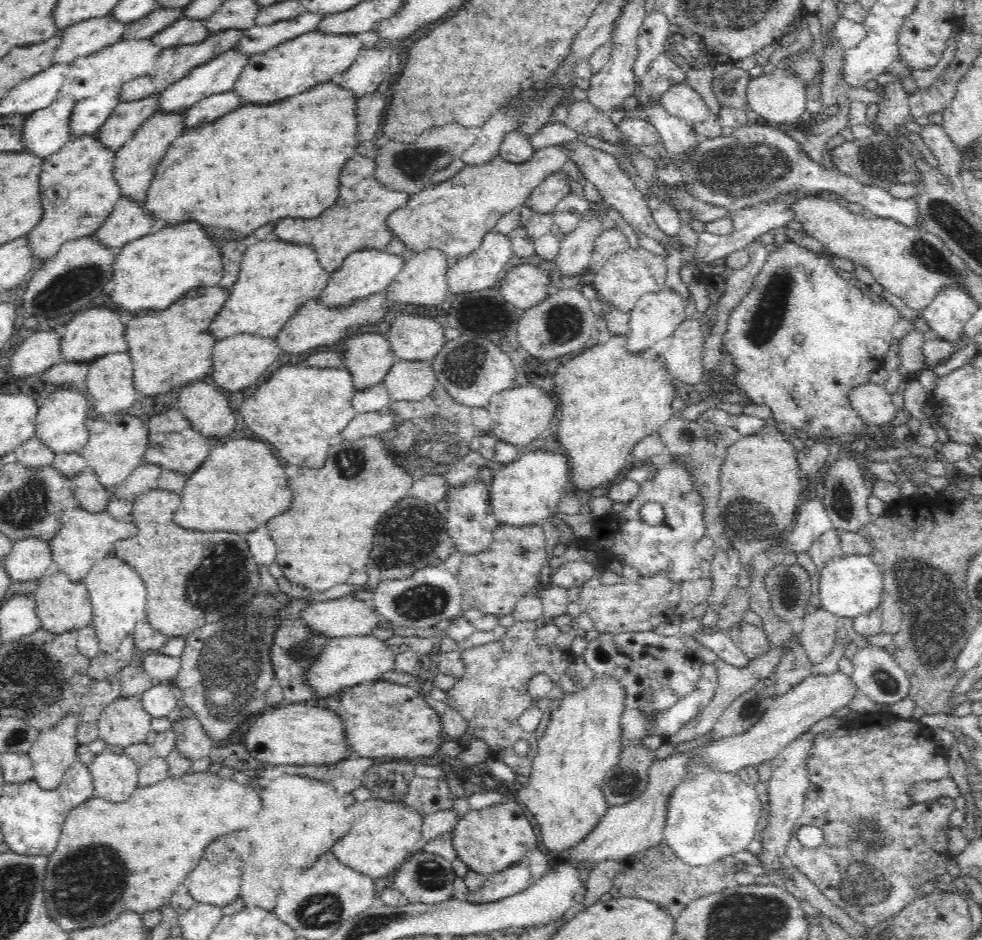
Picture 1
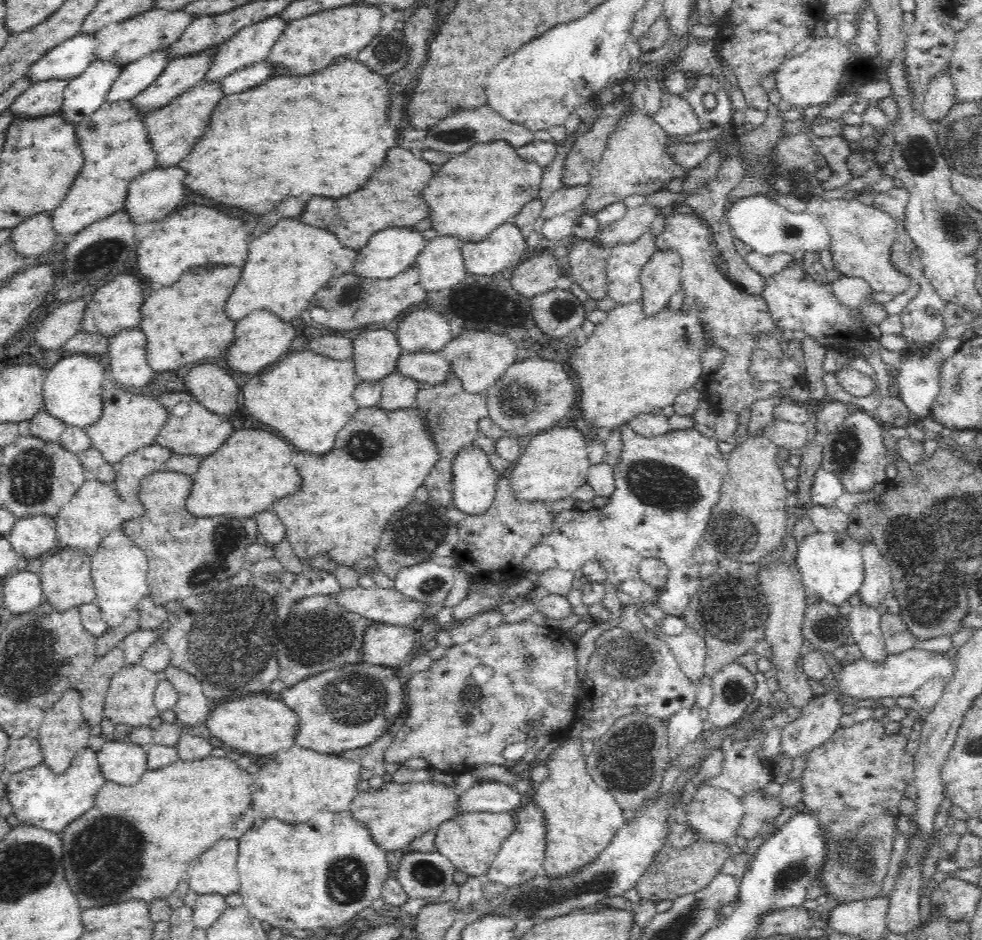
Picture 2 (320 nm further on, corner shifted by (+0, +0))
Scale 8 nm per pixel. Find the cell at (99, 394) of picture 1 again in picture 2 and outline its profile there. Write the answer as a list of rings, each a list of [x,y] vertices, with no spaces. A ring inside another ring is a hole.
[[[126,329],[110,338],[107,350],[110,380],[123,389],[144,388],[154,380],[146,360],[146,337],[138,329]]]

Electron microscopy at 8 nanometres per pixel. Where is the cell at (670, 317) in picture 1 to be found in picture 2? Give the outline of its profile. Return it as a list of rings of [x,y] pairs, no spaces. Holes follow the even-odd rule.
[[[660,250],[654,253],[641,274],[644,317],[655,318],[669,307],[672,296],[680,288],[681,274],[682,259],[678,253]]]

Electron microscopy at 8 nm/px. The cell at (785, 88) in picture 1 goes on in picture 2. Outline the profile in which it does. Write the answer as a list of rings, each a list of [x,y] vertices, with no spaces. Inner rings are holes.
[[[816,36],[802,54],[786,58],[775,70],[775,90],[781,100],[788,102],[794,110],[828,104],[836,96],[845,62],[851,55],[852,48],[851,45],[841,42],[840,37]]]

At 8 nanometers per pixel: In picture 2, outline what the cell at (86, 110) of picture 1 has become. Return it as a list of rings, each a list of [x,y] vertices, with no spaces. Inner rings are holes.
[[[166,50],[154,52],[123,67],[117,79],[109,86],[105,102],[124,102],[142,94],[170,62],[165,57],[165,52]]]

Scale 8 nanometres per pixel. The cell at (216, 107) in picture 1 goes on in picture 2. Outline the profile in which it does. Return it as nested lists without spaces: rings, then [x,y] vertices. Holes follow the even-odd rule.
[[[265,60],[258,62],[257,65],[248,66],[248,68],[237,70],[236,73],[230,74],[220,83],[221,93],[226,96],[248,92],[253,87],[262,84],[271,76],[271,68]]]

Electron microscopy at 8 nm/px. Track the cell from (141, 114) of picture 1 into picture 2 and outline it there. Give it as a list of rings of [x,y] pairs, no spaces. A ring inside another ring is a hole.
[[[208,50],[168,62],[162,74],[142,94],[131,100],[133,109],[142,117],[148,116],[150,112],[170,104],[178,95],[196,86],[205,78],[215,52]]]

